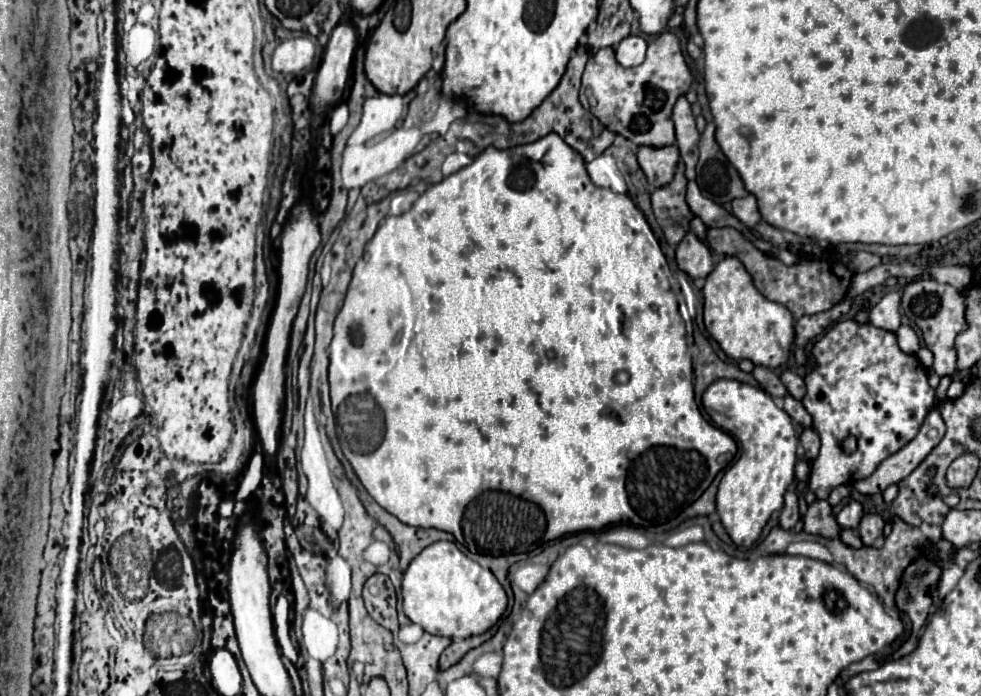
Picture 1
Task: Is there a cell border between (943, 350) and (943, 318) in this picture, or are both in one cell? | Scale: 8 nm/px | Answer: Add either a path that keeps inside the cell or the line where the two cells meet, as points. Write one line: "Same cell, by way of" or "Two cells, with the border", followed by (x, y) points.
Same cell, by way of (941, 343)

